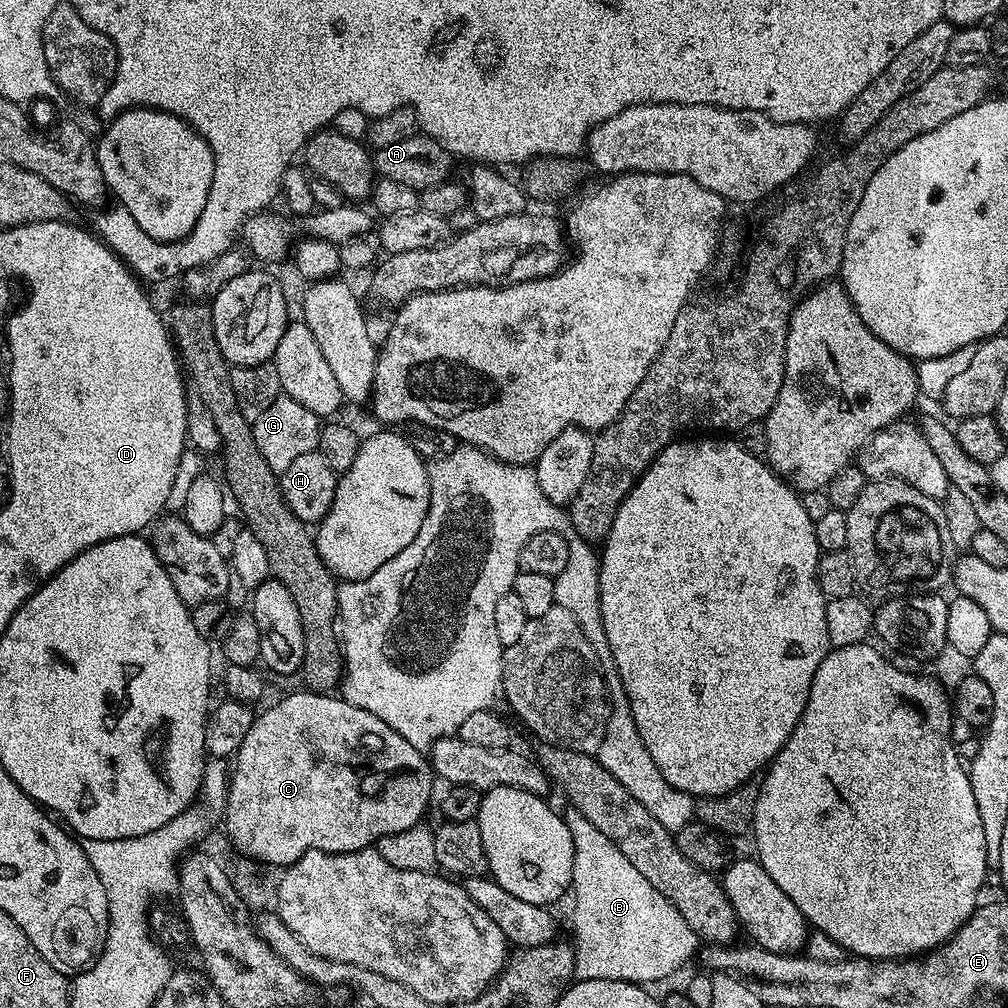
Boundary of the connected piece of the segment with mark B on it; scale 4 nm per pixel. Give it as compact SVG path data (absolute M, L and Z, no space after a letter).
M579 814L574 818L570 827L575 848L575 979L628 980L653 986L674 975L695 954L698 943L698 936L678 912L677 903L637 871L610 834L602 834L590 818Z

